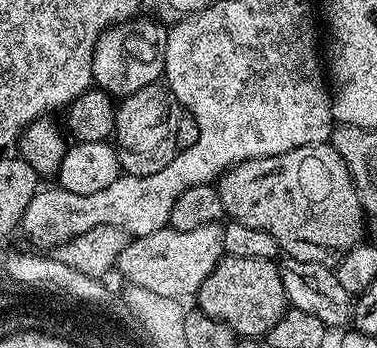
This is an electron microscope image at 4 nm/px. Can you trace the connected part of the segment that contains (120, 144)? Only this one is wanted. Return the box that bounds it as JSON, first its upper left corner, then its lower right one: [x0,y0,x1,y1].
[113,83,183,177]

